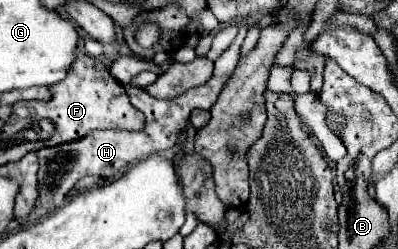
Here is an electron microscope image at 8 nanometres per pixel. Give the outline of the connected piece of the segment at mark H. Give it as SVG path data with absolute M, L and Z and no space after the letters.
M247 18L241 22L239 34L235 38L235 42L221 54L219 60L215 60L215 72L211 76L211 80L207 80L203 86L195 86L191 90L187 90L185 94L173 98L173 100L157 100L153 96L149 96L145 90L141 88L127 88L127 94L131 96L131 104L141 110L147 118L147 126L141 132L125 132L125 130L105 130L105 132L95 132L89 134L87 138L81 138L79 142L69 142L63 146L53 146L53 148L43 148L37 152L39 156L39 202L35 204L35 210L31 214L31 222L39 220L41 216L45 216L51 210L57 210L63 202L65 196L69 194L69 190L75 186L75 182L87 174L107 174L107 178L113 178L117 172L121 172L127 164L137 162L141 158L147 158L155 152L165 152L169 148L173 148L181 136L181 132L185 130L185 124L189 120L189 114L193 108L205 108L209 110L215 102L215 98L219 96L219 92L223 90L225 82L233 76L233 70L241 58L241 44L243 38L249 30L249 22Z

